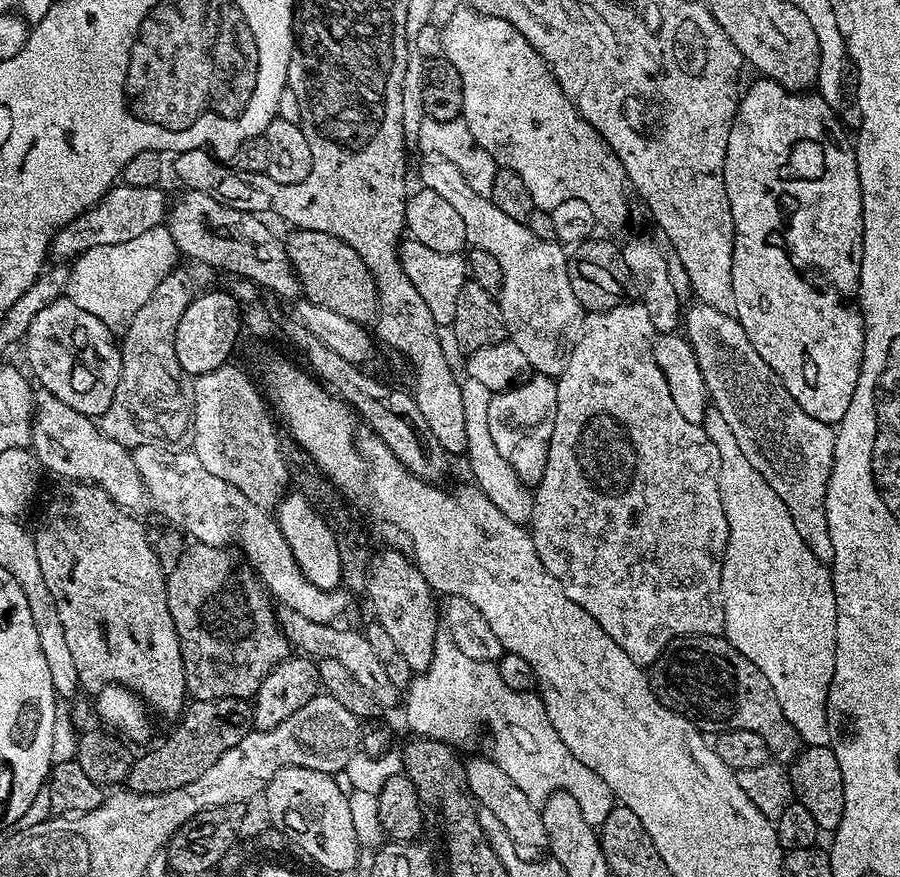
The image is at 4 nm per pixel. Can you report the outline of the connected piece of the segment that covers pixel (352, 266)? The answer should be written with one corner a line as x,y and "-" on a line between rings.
298,228
289,233
286,236
289,260
300,282
303,299
318,306
326,306
326,310
335,310
337,314
342,314
342,318
350,318
363,324
369,322
368,320
375,321
380,310
378,290
358,250
334,238
334,234
318,230

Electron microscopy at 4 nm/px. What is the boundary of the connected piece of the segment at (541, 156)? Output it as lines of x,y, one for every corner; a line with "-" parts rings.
471,6
460,8
448,20
448,25
444,28
444,52
443,55
451,64
462,74
462,90
464,91
464,111
462,119
466,122
466,126
470,130
470,134
474,134
474,138
482,150
486,150
486,154
490,154
490,158
496,160
497,165
501,168
509,168
517,172
520,168
538,168
528,181
526,187
530,190
530,198
534,198
534,202
538,208
551,212
554,206
567,202
569,198
582,198
582,202
586,202
586,206
590,206
590,210
594,210
594,218
597,225
608,228
616,228
619,224
624,224
628,220
628,192
630,196
630,185
628,183
628,175
622,166
622,162
618,158
618,154
614,154
612,147
602,138
602,134
598,134
598,130
594,130
594,126
590,126
590,122
586,122
578,114
578,110
570,102
570,98
566,98
566,94
562,90
562,86
558,86
558,82
554,78
552,71
548,69
548,63
544,61
538,54
538,50
534,50
534,46
530,46
530,42
526,42
526,38
522,38
522,34
514,26
510,26
510,22
506,22
502,18
494,18
493,16
485,16
482,12
477,12

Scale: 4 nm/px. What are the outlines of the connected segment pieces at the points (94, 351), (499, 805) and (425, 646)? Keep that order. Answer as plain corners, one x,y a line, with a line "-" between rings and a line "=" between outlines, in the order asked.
59,298
35,315
22,341
28,355
31,375
43,391
54,394
66,406
99,418
114,402
114,390
118,390
118,378
122,370
120,345
114,334
94,314
86,314
82,306
74,306
67,298
=
487,755
476,756
469,764
467,761
463,769
464,783
468,785
472,799
479,807
490,810
490,814
495,814
502,826
506,826
506,831
510,838
514,838
514,846
518,846
518,854
522,854
522,858
537,859
548,846
548,831
542,822
542,811
537,801
526,798
526,794
522,794
518,785
502,770
502,766
498,766
=
384,548
380,550
380,558
374,564
374,578
372,578
372,596
374,601
370,604
372,612
375,612
375,621
382,624
389,637
393,639
398,652
401,652
406,663
419,674
426,672
430,662
434,658
434,642
438,631
438,606
434,604
435,595
422,572
418,570
415,561
412,561
405,553
404,555
396,550

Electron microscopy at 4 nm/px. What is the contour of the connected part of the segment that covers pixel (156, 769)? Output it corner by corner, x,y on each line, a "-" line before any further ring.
238,698
192,700
179,717
176,729
153,752
137,755
126,781
127,791
138,794
158,794
190,786
194,778
210,770
226,750
238,746
253,727
252,704

